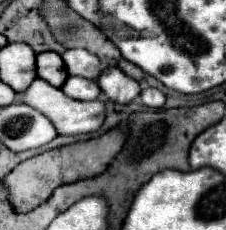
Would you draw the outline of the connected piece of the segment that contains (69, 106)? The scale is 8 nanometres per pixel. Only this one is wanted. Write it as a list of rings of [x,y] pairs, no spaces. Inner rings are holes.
[[[34,81],[26,91],[24,95],[20,97],[22,103],[38,109],[40,113],[44,113],[52,123],[54,127],[58,129],[60,135],[80,135],[80,133],[92,133],[92,131],[98,131],[106,119],[106,101],[104,99],[94,99],[94,101],[78,101],[78,99],[72,99],[68,97],[66,93],[62,93],[62,89],[58,87],[52,87],[48,81]]]

